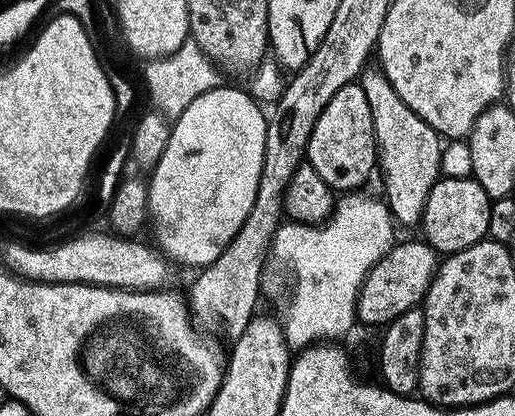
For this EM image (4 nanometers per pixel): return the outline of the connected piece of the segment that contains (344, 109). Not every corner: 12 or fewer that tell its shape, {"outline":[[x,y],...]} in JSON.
{"outline":[[361,84],[332,95],[306,157],[331,189],[375,172],[372,110]]}

